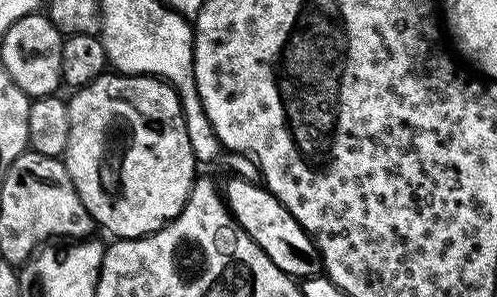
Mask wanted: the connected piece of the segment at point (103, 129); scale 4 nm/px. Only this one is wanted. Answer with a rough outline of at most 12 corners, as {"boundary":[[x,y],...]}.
{"boundary":[[107,72],[68,98],[66,177],[144,238],[196,181],[182,102]]}

